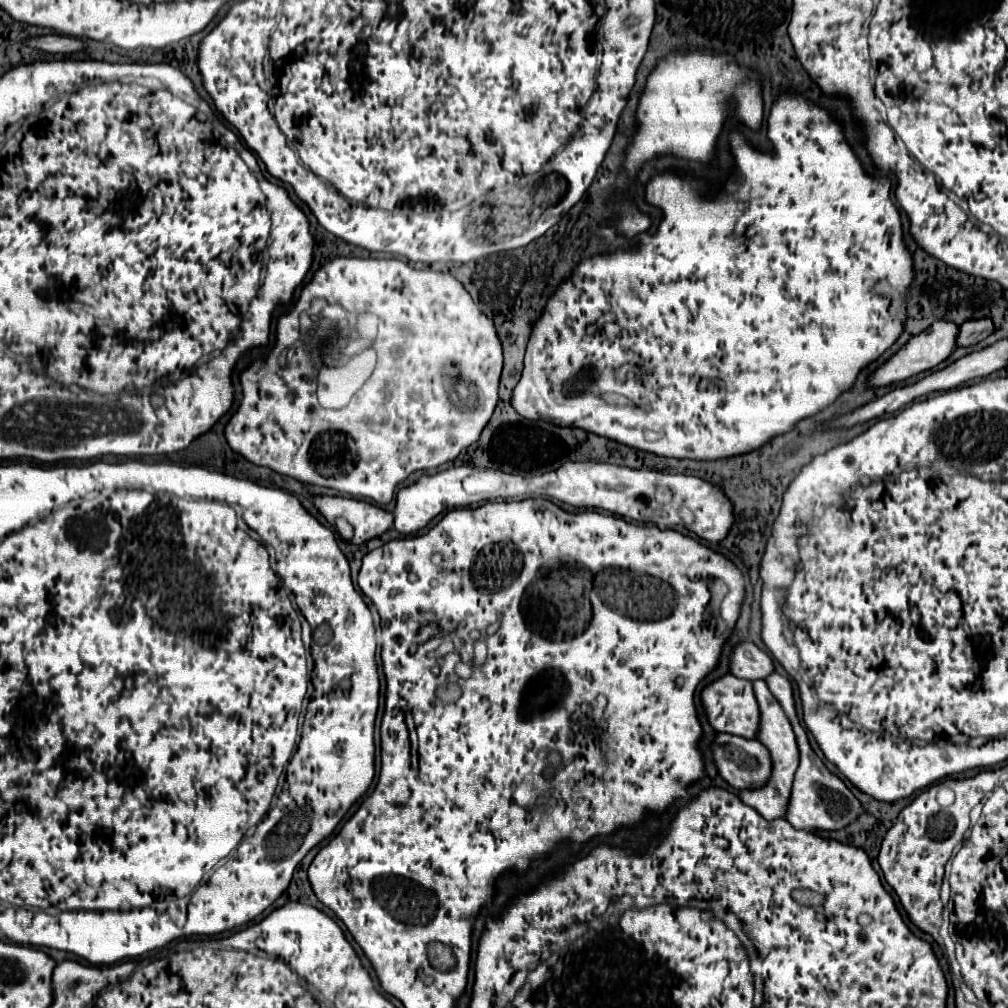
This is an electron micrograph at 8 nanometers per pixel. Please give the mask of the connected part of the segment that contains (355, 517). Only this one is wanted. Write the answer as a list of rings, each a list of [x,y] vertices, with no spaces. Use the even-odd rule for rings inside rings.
[[[315,496],[315,508],[327,518],[329,524],[335,524],[335,518],[341,516],[353,526],[353,544],[367,542],[379,534],[383,534],[393,524],[393,514],[373,506],[365,500],[355,498],[339,498],[339,496]]]

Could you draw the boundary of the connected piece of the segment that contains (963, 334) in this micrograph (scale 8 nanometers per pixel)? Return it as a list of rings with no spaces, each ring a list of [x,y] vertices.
[[[971,320],[959,326],[959,334],[955,338],[957,348],[967,348],[973,346],[981,340],[985,340],[993,332],[993,322],[991,320]]]

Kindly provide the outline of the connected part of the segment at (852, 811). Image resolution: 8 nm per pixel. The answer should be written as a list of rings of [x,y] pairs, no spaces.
[[[773,672],[765,678],[769,690],[773,692],[773,696],[779,700],[781,708],[785,710],[785,714],[789,716],[789,722],[793,726],[795,738],[797,738],[797,748],[799,748],[799,768],[795,772],[793,778],[793,788],[791,788],[791,798],[787,804],[787,820],[791,822],[793,828],[805,828],[805,830],[839,830],[847,824],[851,824],[857,814],[861,812],[861,804],[859,800],[853,796],[853,792],[843,784],[843,780],[839,780],[837,776],[833,776],[825,764],[819,760],[819,756],[815,756],[815,752],[809,746],[805,728],[801,726],[797,712],[795,712],[795,702],[793,702],[793,690],[787,678],[783,678],[781,674]]]

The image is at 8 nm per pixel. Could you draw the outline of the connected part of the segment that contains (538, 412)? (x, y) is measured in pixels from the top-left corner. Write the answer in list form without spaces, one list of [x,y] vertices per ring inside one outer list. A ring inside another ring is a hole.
[[[781,96],[777,98],[777,102],[773,104],[771,112],[767,118],[767,135],[770,142],[773,142],[773,154],[763,154],[762,151],[751,148],[747,146],[747,142],[743,140],[741,142],[741,136],[737,132],[731,134],[731,148],[733,148],[733,154],[735,154],[735,159],[737,160],[737,172],[736,174],[726,174],[724,176],[727,181],[716,181],[716,182],[726,182],[727,184],[721,189],[724,189],[723,193],[728,195],[733,195],[733,202],[724,202],[726,198],[721,198],[721,200],[708,200],[707,188],[705,184],[695,184],[691,182],[687,176],[685,178],[679,178],[671,172],[667,174],[661,174],[661,176],[655,176],[649,186],[647,186],[647,202],[661,208],[663,210],[663,220],[657,228],[657,234],[651,238],[651,240],[645,240],[629,250],[617,250],[615,254],[609,254],[609,256],[595,256],[595,258],[589,258],[589,260],[583,260],[579,266],[577,266],[577,272],[573,272],[573,276],[565,282],[565,288],[559,288],[553,296],[553,300],[549,300],[549,304],[545,306],[545,316],[541,316],[541,320],[537,322],[537,328],[533,330],[533,336],[527,344],[527,354],[525,354],[525,370],[521,373],[521,380],[519,384],[515,386],[513,390],[513,396],[511,396],[511,406],[517,414],[521,414],[523,418],[529,418],[529,420],[545,420],[545,422],[551,422],[551,424],[557,424],[557,426],[577,426],[577,428],[583,428],[587,432],[595,432],[599,436],[605,436],[605,438],[611,438],[611,440],[617,440],[621,444],[627,444],[627,446],[633,446],[637,450],[645,450],[645,452],[653,452],[653,454],[659,454],[659,456],[669,456],[669,458],[691,458],[691,460],[717,460],[717,458],[725,458],[725,456],[735,456],[735,454],[745,454],[745,452],[751,452],[751,450],[757,450],[759,446],[763,446],[765,442],[769,442],[773,436],[777,434],[783,434],[787,430],[791,430],[799,420],[807,418],[807,416],[813,416],[817,414],[819,410],[827,408],[843,390],[851,388],[859,370],[863,366],[867,366],[871,360],[879,358],[895,340],[897,336],[901,334],[903,330],[903,318],[905,318],[905,308],[903,308],[903,294],[907,292],[907,284],[911,284],[913,280],[913,262],[911,262],[911,256],[909,252],[905,250],[905,244],[903,244],[903,238],[901,238],[901,218],[899,218],[899,212],[897,208],[893,206],[891,198],[889,198],[889,190],[891,190],[891,184],[889,180],[879,180],[879,178],[871,178],[869,174],[865,174],[861,170],[861,162],[859,158],[855,156],[855,152],[849,148],[849,144],[845,142],[843,134],[841,134],[841,128],[831,120],[831,116],[809,104],[805,98],[801,96]],[[737,226],[745,226],[745,234],[735,234],[737,232]],[[625,364],[633,364],[635,370],[627,370],[623,372],[621,366]]]

